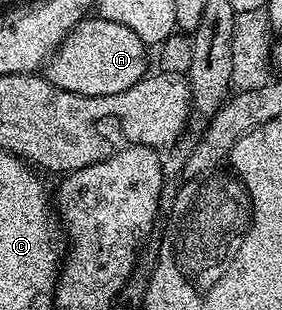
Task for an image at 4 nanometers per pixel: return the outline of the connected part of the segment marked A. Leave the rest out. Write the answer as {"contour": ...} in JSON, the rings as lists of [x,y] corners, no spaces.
{"contour":[[[87,16],[78,22],[76,28],[72,28],[66,39],[58,45],[58,49],[44,67],[44,77],[52,84],[56,84],[56,88],[64,88],[64,92],[76,92],[89,98],[112,96],[116,92],[132,88],[132,84],[147,77],[146,50],[147,43],[142,42],[140,36],[132,32],[132,28],[124,28],[124,24],[116,24],[101,16]]]}

